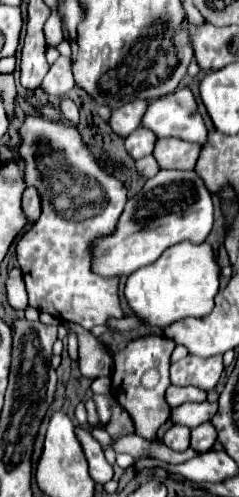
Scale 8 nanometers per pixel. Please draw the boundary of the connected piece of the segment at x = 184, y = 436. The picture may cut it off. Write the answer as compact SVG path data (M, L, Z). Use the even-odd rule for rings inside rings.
M172 425L172 427L164 433L162 441L164 441L170 449L174 449L174 451L186 451L188 445L190 445L190 429L184 427L184 425Z

